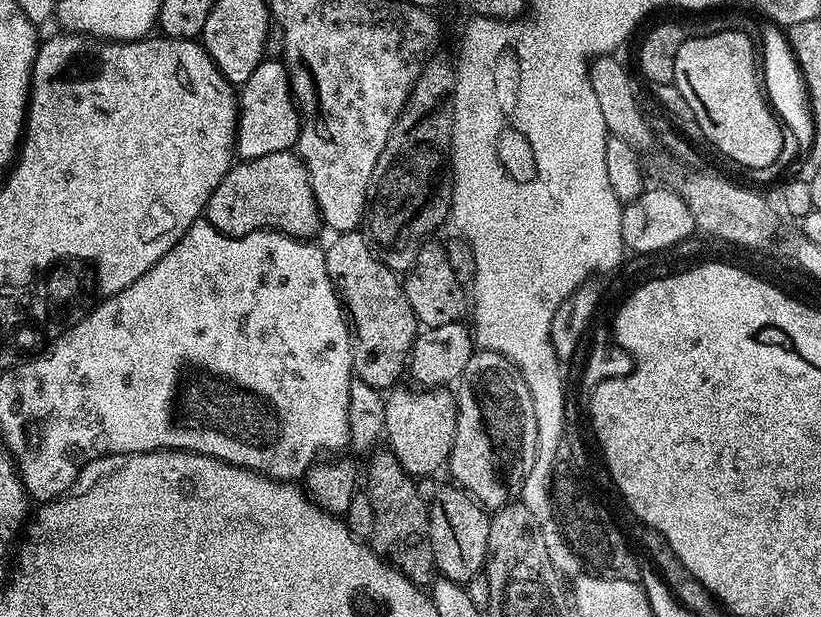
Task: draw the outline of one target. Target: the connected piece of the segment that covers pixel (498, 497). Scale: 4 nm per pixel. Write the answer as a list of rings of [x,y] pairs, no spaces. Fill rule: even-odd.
[[[483,350],[473,351],[458,387],[454,392],[458,426],[446,472],[481,508],[504,508],[519,497],[538,449],[538,427],[530,390],[522,374],[505,356]]]

